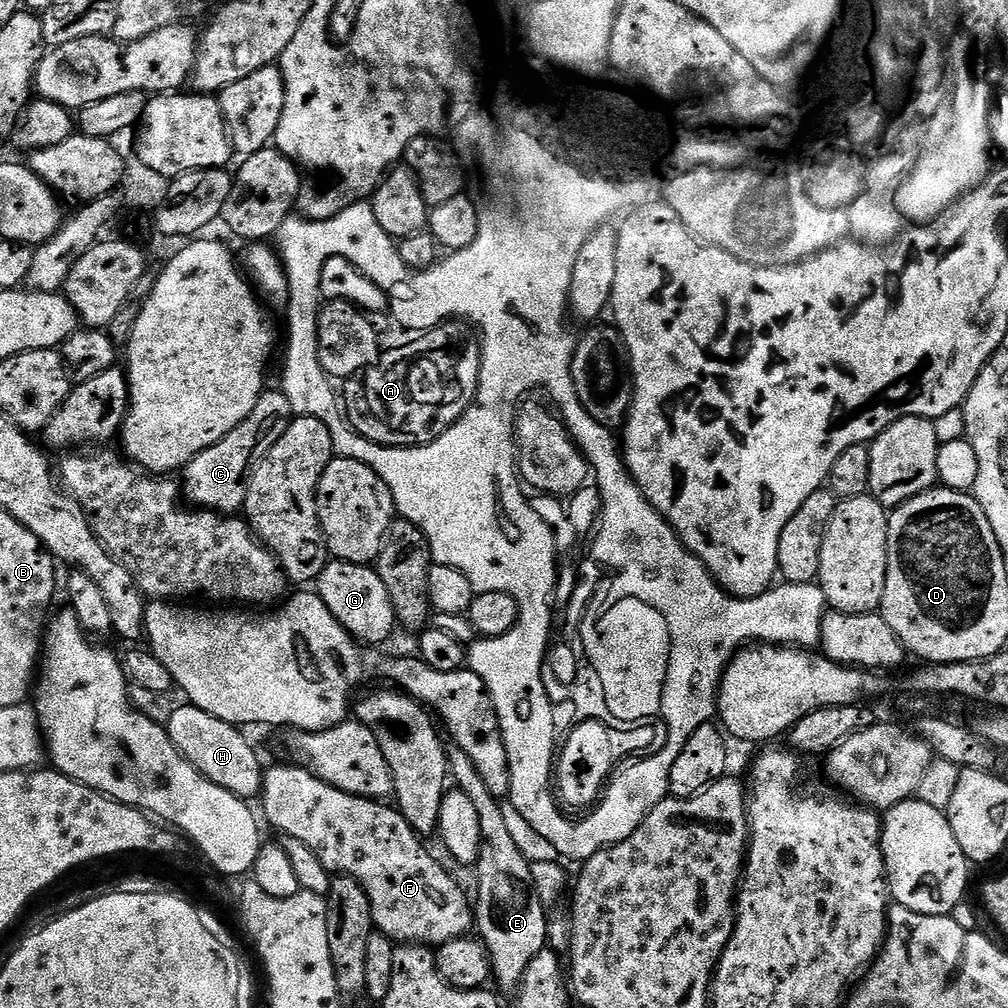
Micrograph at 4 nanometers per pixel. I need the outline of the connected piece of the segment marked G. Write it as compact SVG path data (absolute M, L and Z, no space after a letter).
M329 559L322 574L315 580L314 588L322 602L326 602L330 614L334 614L340 625L361 645L387 645L392 640L398 628L396 611L390 602L390 593L386 591L386 582L382 582L375 567Z

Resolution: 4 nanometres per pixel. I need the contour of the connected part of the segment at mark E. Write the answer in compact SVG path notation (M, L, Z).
M458 747L448 751L449 775L455 787L474 804L478 813L480 848L474 866L478 882L478 898L474 904L474 926L479 939L487 946L490 954L493 979L506 992L519 989L526 967L548 944L549 917L547 907L532 889L531 863L522 856L515 841L509 835L502 813L501 801L486 787L486 782Z

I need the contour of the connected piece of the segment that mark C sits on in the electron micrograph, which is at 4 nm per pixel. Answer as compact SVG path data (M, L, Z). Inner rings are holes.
M265 390L246 422L230 430L230 434L226 434L222 442L210 446L210 450L202 450L198 458L194 458L182 469L183 499L189 505L199 506L215 514L239 513L246 502L252 470L260 465L270 446L282 438L293 416L292 407L288 405L283 391Z

